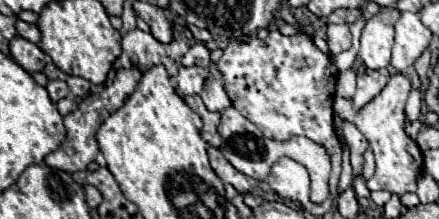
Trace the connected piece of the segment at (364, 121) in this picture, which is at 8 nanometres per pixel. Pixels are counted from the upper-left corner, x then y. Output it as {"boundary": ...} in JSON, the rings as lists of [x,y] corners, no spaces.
{"boundary":[[[395,73],[391,75],[383,91],[373,101],[369,101],[359,113],[351,109],[351,103],[347,99],[343,97],[335,99],[335,115],[347,121],[353,121],[359,127],[359,131],[367,137],[373,149],[377,169],[375,169],[375,175],[369,179],[371,191],[385,189],[389,193],[403,195],[407,191],[417,189],[417,177],[423,169],[423,153],[417,147],[417,143],[405,135],[405,101],[409,97],[409,91],[411,91],[409,79],[401,73]]]}

